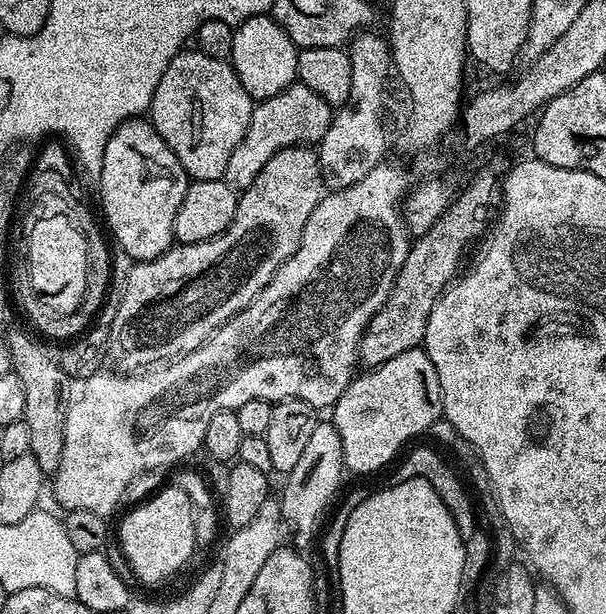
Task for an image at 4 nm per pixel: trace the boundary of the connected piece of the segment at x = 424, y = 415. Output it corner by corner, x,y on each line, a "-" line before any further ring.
421,347
411,349
407,353
399,353
399,357
391,357
391,361
383,361
383,365
362,370
354,377
339,397
339,401
333,404
331,414
333,414
331,416
333,428
337,430
339,441
343,443
346,472
353,474
354,471
357,475
369,475
372,471
387,466
389,462
392,464
402,448
413,441
408,439
421,434
424,436
429,426
435,420
442,418
439,373
435,373
431,357
427,357
427,353

